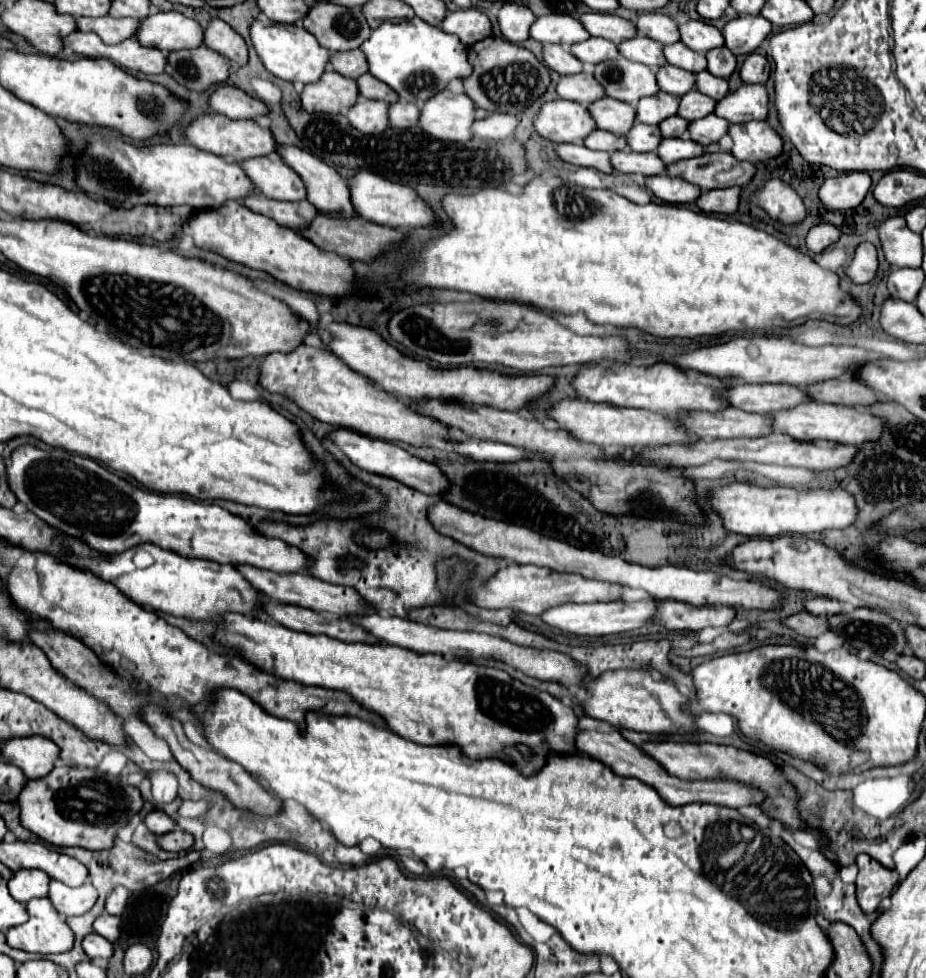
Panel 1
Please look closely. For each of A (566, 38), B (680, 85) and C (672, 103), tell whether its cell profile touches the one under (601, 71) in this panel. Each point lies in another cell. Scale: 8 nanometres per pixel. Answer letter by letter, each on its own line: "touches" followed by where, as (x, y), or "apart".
A: apart
B: touches (655, 80)
C: touches (646, 95)

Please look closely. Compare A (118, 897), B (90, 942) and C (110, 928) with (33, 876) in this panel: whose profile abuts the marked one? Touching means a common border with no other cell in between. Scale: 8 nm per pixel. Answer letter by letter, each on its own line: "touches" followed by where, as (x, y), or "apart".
A: apart
B: apart
C: apart

